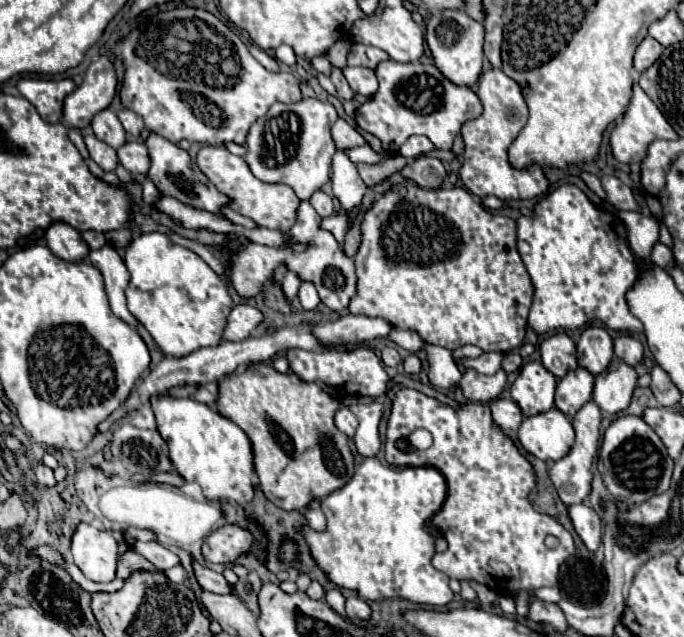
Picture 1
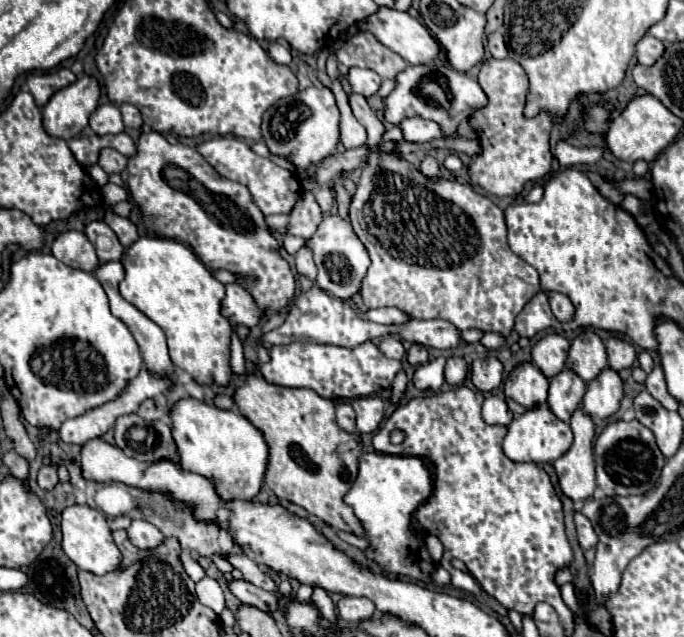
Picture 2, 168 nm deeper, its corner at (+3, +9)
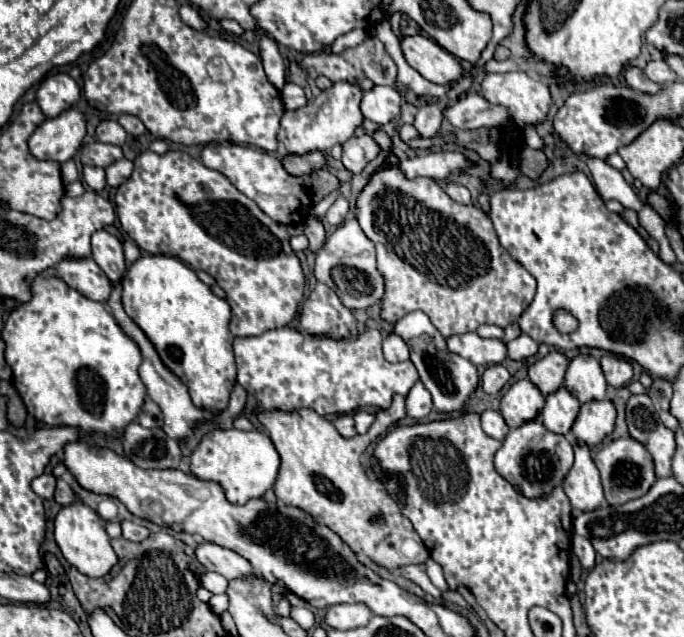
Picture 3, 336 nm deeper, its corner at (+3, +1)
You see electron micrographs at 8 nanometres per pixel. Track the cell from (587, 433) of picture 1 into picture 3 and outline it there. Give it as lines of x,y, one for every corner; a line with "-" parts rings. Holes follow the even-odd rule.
575,444
575,464
563,482
563,490
571,506
581,512
591,512
603,502
599,472
585,444

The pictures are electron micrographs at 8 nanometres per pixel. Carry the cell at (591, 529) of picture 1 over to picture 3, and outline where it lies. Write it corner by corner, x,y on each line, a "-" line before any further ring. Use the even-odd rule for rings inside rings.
573,536
573,552
577,554
583,568
591,570
595,566
595,550
589,540
585,540
581,536

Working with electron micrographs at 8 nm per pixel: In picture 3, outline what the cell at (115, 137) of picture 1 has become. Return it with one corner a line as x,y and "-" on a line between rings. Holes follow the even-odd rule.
103,120
97,126
97,140
105,142
105,144
113,144
113,146
123,146
127,134
125,130
119,126
117,120

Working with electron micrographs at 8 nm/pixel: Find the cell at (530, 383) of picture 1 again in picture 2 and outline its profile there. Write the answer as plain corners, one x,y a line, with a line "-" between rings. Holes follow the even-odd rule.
525,362
517,366
511,378
505,382
505,396
507,402
515,400
523,408
533,408
547,402
547,388
549,378
537,366

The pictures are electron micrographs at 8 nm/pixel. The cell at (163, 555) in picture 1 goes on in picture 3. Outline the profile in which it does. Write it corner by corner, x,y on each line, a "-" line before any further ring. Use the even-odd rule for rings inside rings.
129,520
121,522
121,530
123,530
123,538
133,540
133,542
141,542
149,536
149,530
145,526
139,526
139,524
129,522

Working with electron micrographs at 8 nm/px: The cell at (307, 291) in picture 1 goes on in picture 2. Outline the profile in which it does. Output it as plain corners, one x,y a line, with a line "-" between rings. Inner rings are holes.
303,246
297,254
295,254
295,268
301,276
309,278
311,282
315,280
315,274
317,274
317,268
313,264
313,258
311,258
311,252
307,250
307,246

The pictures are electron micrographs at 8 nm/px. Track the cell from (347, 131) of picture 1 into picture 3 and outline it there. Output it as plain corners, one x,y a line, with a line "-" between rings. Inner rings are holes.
361,136
361,138
349,138
343,144
343,166
351,170
353,174
359,174
377,154
381,152
381,146
371,138
371,136

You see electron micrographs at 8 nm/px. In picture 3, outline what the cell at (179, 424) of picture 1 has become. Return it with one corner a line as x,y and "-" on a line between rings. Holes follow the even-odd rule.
215,428
205,434
199,448
191,456
191,472
201,480
213,480
221,484
227,500
233,504
245,504
251,498
263,498
263,494
275,484
279,464
279,454
271,438
261,430
243,432
237,428

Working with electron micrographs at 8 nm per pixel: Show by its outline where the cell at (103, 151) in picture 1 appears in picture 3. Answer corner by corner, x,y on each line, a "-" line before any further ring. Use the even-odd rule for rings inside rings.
121,158
121,160
113,162
111,166
107,166
105,172
107,172
107,184
109,184
111,188
117,188
117,186
121,186
121,184
131,176
131,172
133,172
133,162
127,160
127,158

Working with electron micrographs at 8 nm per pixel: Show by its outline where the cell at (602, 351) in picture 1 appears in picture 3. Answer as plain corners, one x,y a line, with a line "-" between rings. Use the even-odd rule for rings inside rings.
579,354
571,360
565,374
565,388
581,402
603,400
605,398
605,376
601,372
599,360
589,354

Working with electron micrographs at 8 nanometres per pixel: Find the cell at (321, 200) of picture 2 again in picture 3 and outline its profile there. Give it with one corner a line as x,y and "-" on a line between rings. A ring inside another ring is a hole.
341,196
341,198
327,210
325,220
327,220
331,226
339,226
339,224
345,220
347,214
349,214
349,202
347,202
347,198

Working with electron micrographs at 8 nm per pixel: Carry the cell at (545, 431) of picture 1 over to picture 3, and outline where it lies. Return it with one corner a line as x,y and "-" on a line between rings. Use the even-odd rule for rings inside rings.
529,420
519,428
509,430
503,446
495,454
495,468
497,472
509,480
517,492
525,498
545,498
553,492
553,488
561,486
569,468
573,466
573,446
571,442
555,432
549,432
543,422

